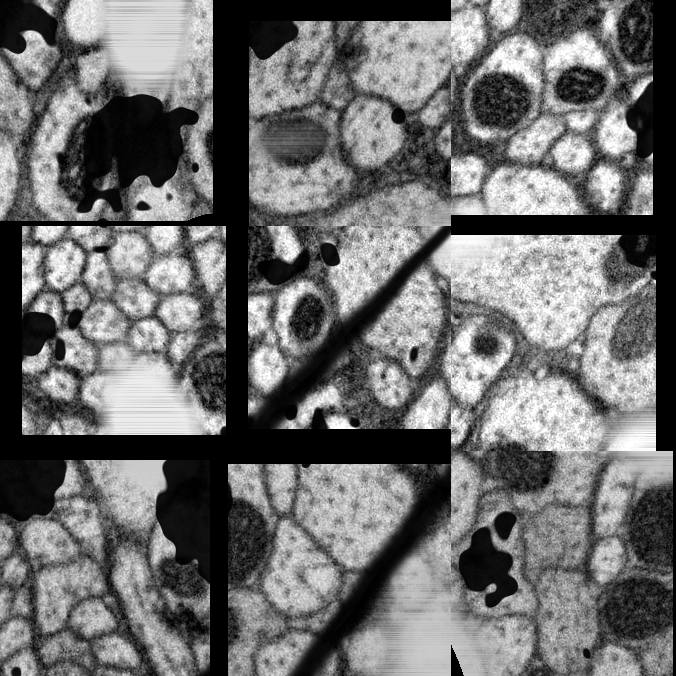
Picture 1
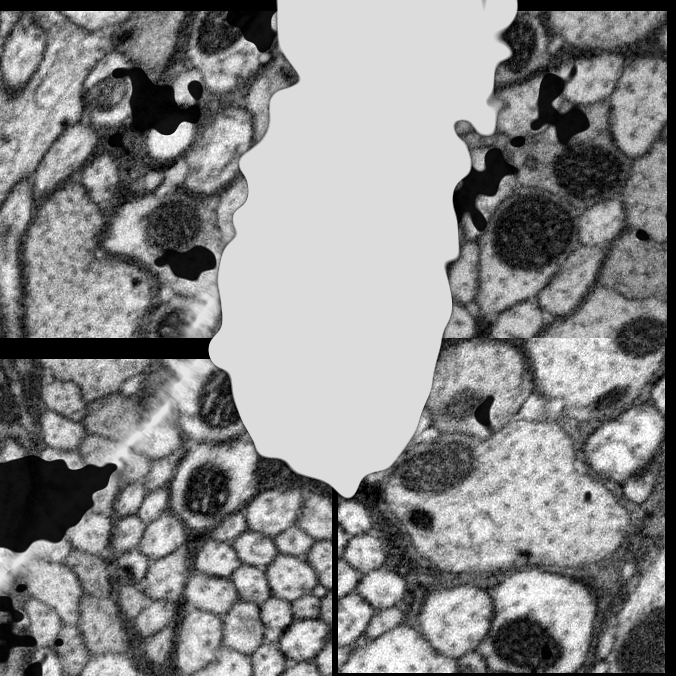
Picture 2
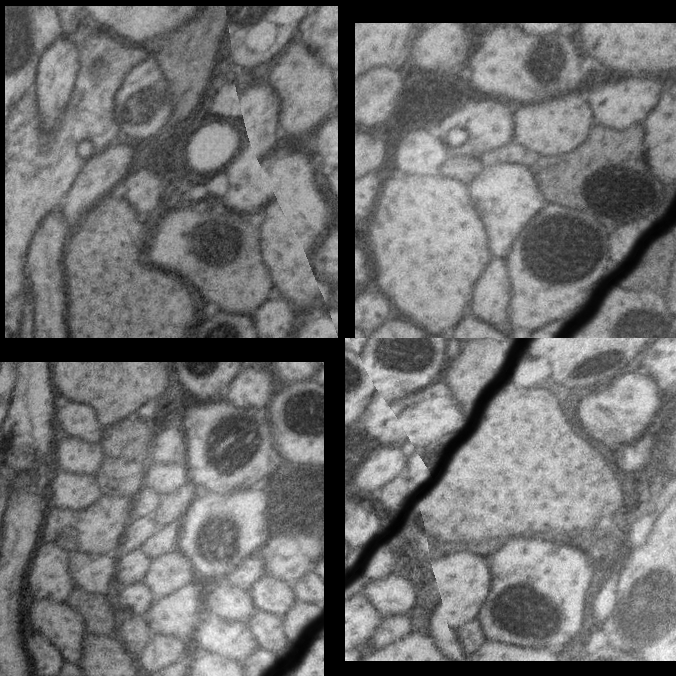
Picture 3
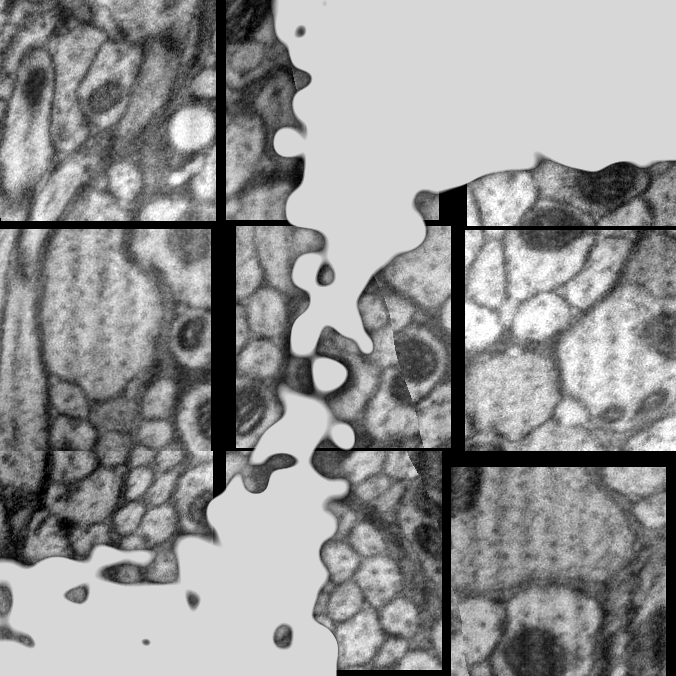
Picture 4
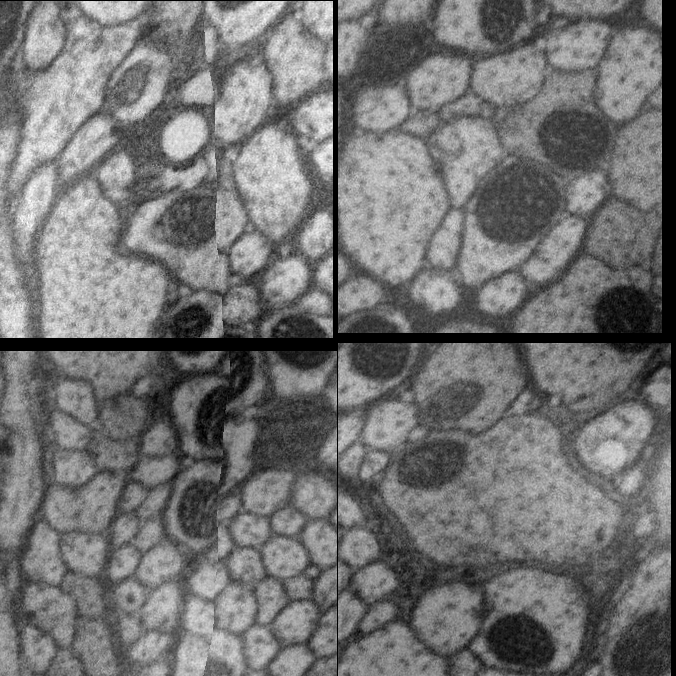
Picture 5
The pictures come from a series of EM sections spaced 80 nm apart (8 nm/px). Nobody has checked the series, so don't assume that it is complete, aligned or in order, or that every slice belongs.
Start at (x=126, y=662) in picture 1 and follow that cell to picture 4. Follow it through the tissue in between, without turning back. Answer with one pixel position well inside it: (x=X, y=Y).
(x=66, y=434)

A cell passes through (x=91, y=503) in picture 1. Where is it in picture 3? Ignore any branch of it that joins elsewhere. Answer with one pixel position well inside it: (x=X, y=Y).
(x=51, y=581)

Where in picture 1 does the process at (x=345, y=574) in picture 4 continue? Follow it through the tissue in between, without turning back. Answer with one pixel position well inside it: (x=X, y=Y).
(x=70, y=349)

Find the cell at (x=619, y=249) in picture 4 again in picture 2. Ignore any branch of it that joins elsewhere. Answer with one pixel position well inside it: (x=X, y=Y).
(x=565, y=293)

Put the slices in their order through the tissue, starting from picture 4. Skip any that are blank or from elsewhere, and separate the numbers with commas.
4, 3, 2, 5, 1

